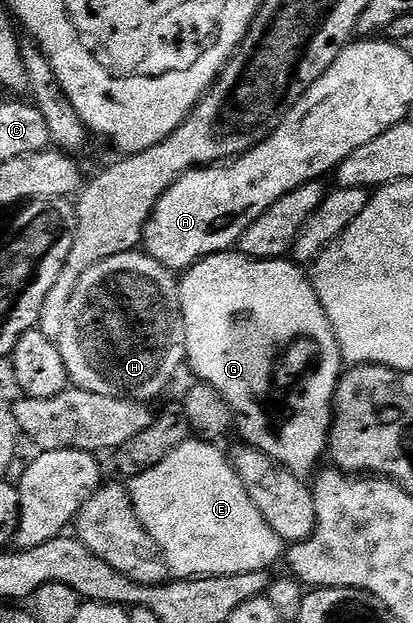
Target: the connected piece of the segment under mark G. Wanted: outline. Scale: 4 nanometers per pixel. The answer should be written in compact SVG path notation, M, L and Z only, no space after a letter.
M229 249L218 255L208 255L200 259L193 267L179 276L180 304L182 305L182 317L186 325L186 349L188 357L187 366L192 366L195 378L201 383L209 383L230 405L235 430L240 430L240 435L245 444L266 453L281 467L288 468L296 475L308 477L321 466L320 458L325 458L330 447L332 433L332 398L336 395L336 387L340 384L342 374L342 360L340 358L340 346L336 340L334 329L326 317L326 309L322 309L320 298L312 288L311 278L300 271L301 268L295 262L283 259L250 259L247 255L241 255L235 250Z

